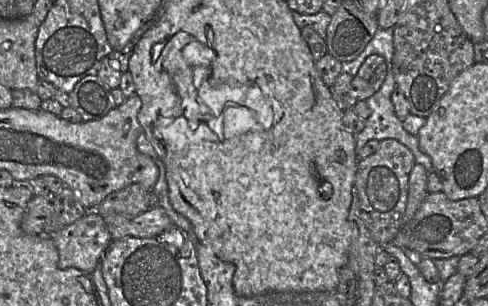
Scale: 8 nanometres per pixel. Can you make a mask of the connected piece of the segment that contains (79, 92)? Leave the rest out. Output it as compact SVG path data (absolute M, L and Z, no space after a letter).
M97 75L81 79L68 95L70 107L84 122L99 120L114 108L111 90Z

